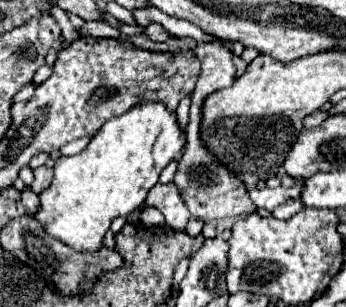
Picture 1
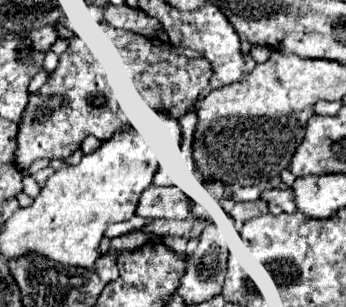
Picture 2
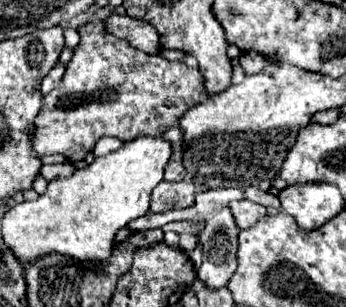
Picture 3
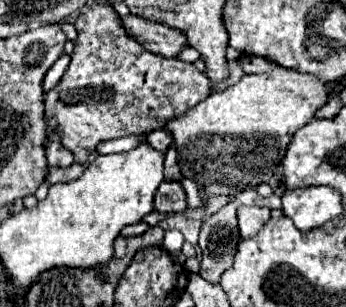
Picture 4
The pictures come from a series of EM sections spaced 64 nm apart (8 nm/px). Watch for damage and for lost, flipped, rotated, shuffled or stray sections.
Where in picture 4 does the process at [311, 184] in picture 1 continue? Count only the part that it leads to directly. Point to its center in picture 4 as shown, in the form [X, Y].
[308, 208]

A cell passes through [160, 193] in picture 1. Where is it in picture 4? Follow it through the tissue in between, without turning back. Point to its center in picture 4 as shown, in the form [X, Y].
[170, 199]

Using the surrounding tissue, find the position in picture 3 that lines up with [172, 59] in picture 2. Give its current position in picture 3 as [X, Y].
[163, 65]

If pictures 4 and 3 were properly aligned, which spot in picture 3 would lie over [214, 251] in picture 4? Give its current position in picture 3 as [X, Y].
[216, 249]

